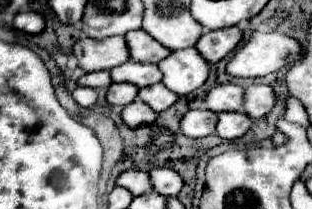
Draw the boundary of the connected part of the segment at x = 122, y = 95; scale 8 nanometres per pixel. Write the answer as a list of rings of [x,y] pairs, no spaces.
[[[127,82],[111,84],[109,92],[107,92],[107,102],[111,106],[127,106],[137,98],[137,92],[139,92],[139,88],[135,88],[133,84],[127,84]]]

